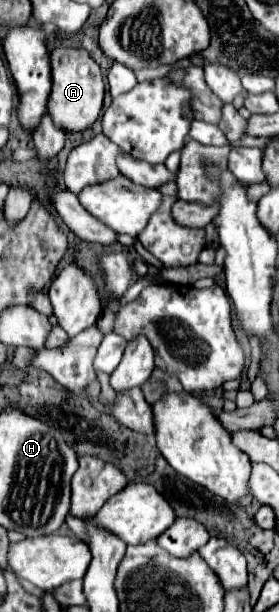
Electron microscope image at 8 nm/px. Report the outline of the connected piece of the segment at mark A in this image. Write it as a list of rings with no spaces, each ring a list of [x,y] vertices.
[[[54,48],[52,62],[52,92],[48,98],[48,110],[54,114],[54,124],[66,132],[82,132],[94,124],[102,110],[104,78],[100,66],[84,48]]]

